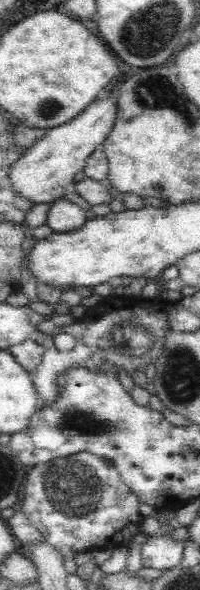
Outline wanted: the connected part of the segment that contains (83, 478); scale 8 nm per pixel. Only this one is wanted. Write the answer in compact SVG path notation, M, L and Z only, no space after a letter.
M82 451L65 458L53 458L51 461L35 464L30 466L28 471L20 492L18 509L26 515L29 523L43 534L42 539L60 552L68 574L76 573L78 566L74 559L78 553L127 545L141 531L142 520L145 517L139 512L140 501L125 485L118 468L111 462Z

